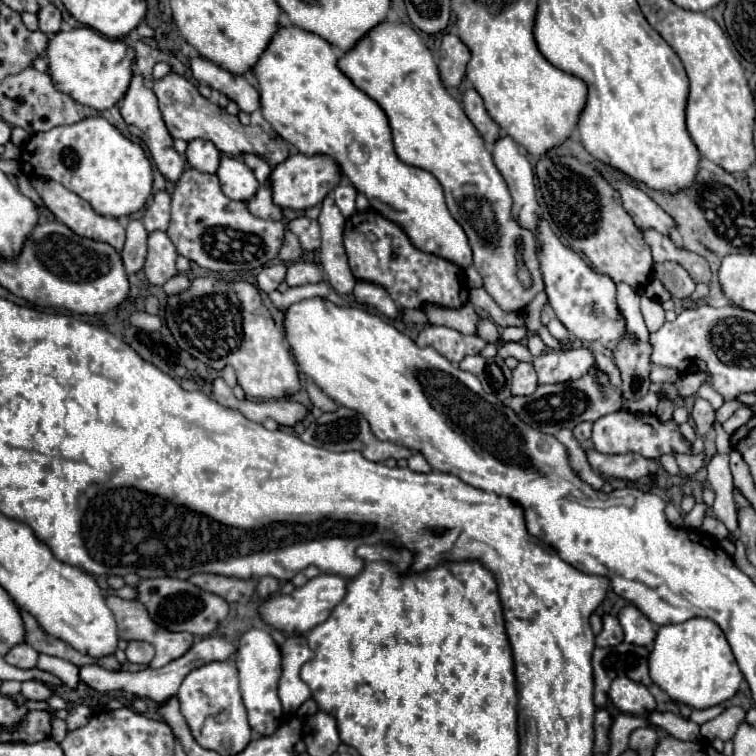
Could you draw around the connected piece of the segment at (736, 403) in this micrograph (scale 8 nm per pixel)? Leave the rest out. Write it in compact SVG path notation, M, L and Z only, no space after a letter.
M733 399L733 401L723 403L723 407L717 409L717 423L725 423L739 407L745 407L745 403L741 403L739 399Z

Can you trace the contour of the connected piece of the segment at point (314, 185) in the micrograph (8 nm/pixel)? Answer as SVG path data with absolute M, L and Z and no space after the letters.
M291 155L287 161L277 165L271 173L271 191L273 191L273 201L279 207L289 207L289 209L309 209L319 205L341 181L341 169L335 163L335 159L327 155Z

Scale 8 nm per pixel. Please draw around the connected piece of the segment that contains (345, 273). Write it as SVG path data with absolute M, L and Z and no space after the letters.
M327 197L323 201L321 215L319 215L321 237L323 237L319 261L327 275L329 285L341 295L351 295L357 281L355 281L355 277L347 265L347 257L345 257L343 223L345 223L345 219L343 219L339 207L335 205L333 197Z

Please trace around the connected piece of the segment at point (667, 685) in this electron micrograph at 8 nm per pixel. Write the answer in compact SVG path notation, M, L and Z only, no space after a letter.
M695 617L679 625L659 627L649 655L649 673L673 701L685 703L693 709L715 707L731 699L743 681L743 673L725 639L725 633L715 621L703 617Z

